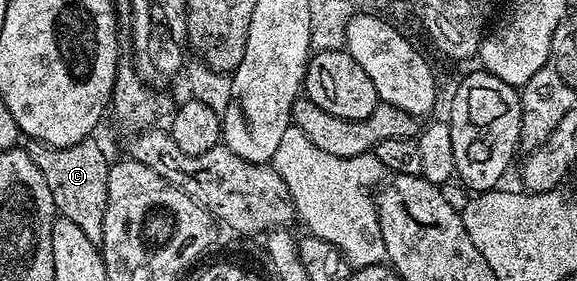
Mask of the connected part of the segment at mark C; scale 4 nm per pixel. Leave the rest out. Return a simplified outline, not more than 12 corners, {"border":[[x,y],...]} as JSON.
{"border":[[29,140],[58,213],[100,241],[111,160]]}

